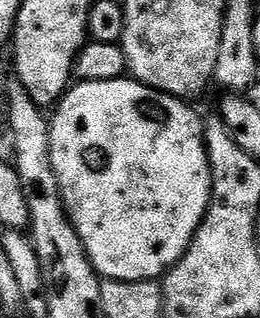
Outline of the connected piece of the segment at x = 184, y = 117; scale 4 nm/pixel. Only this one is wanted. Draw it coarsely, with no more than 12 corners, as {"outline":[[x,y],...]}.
{"outline":[[131,78],[50,120],[104,280],[156,282],[212,203],[191,103]]}

